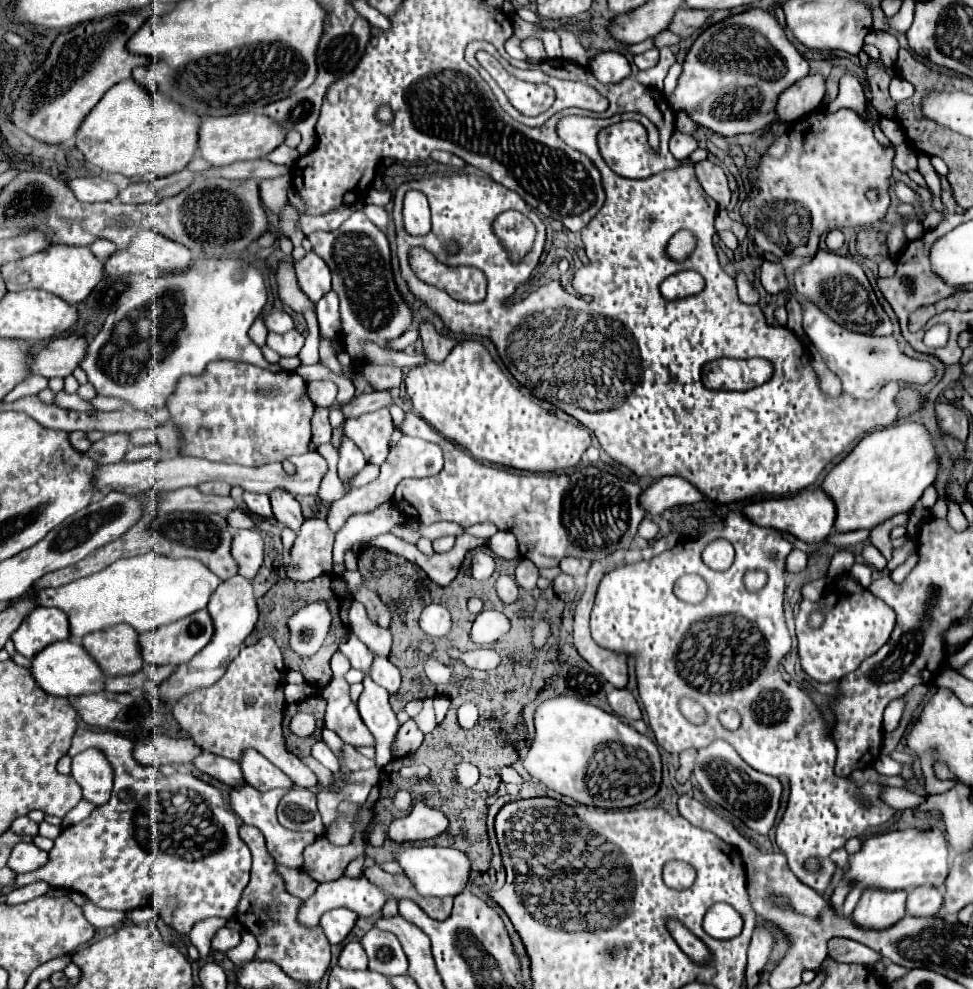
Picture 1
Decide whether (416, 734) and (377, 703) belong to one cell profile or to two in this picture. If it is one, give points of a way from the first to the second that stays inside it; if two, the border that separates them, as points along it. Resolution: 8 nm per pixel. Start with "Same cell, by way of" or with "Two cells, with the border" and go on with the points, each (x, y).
Two cells, with the border (393, 761), (391, 746), (396, 742), (401, 724)

